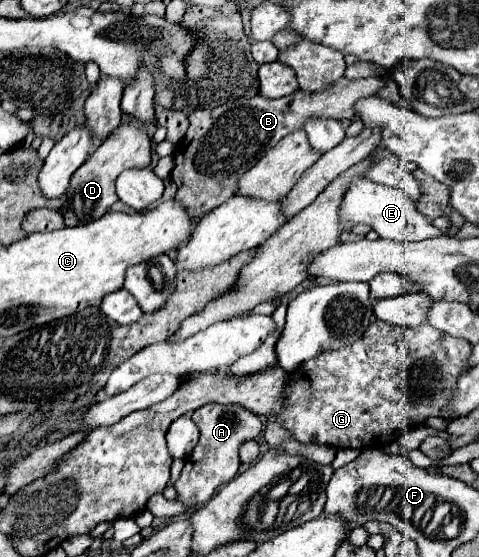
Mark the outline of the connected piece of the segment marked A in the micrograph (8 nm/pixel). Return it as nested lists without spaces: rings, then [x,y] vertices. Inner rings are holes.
[[[206,404],[192,414],[192,420],[200,430],[200,442],[192,452],[192,462],[184,464],[184,470],[174,488],[178,490],[180,502],[196,506],[208,502],[220,484],[226,484],[236,476],[240,468],[238,448],[242,442],[252,440],[260,434],[262,422],[254,412],[232,404]]]

